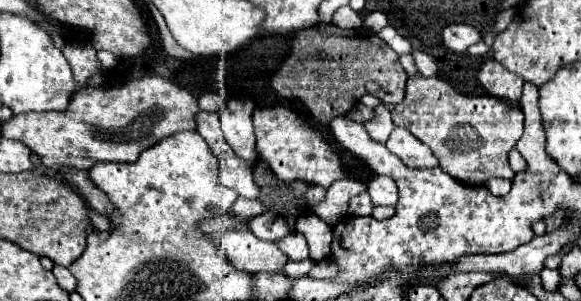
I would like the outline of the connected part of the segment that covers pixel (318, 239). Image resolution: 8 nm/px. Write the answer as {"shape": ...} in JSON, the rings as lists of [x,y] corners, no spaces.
{"shape":[[[311,214],[309,218],[299,218],[297,220],[297,232],[305,236],[309,242],[309,252],[315,262],[323,260],[331,252],[331,240],[333,240],[333,228],[325,224],[319,216]]]}

